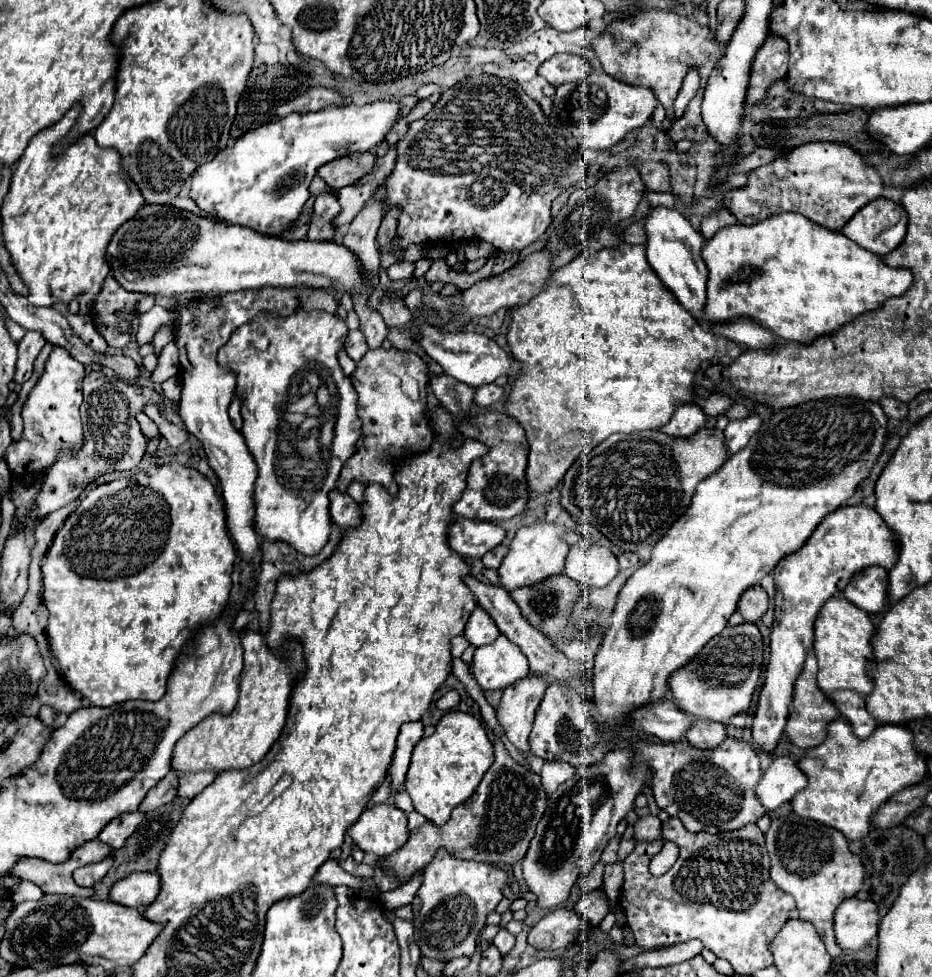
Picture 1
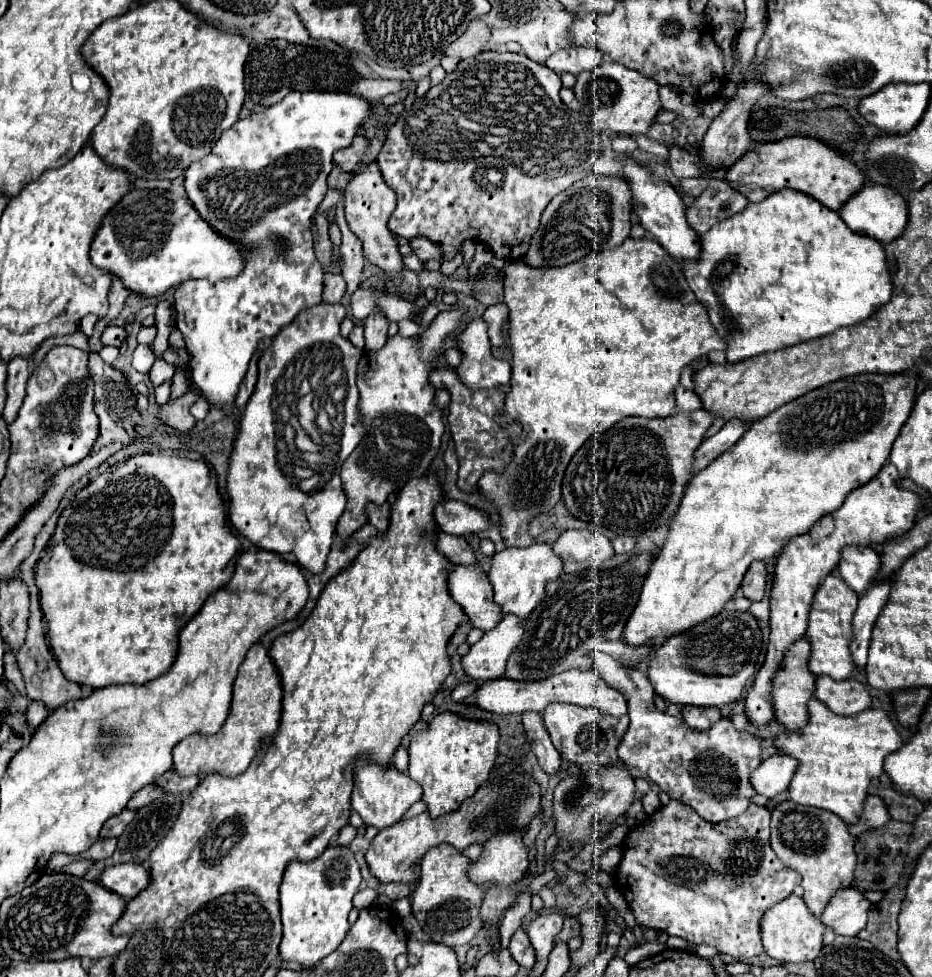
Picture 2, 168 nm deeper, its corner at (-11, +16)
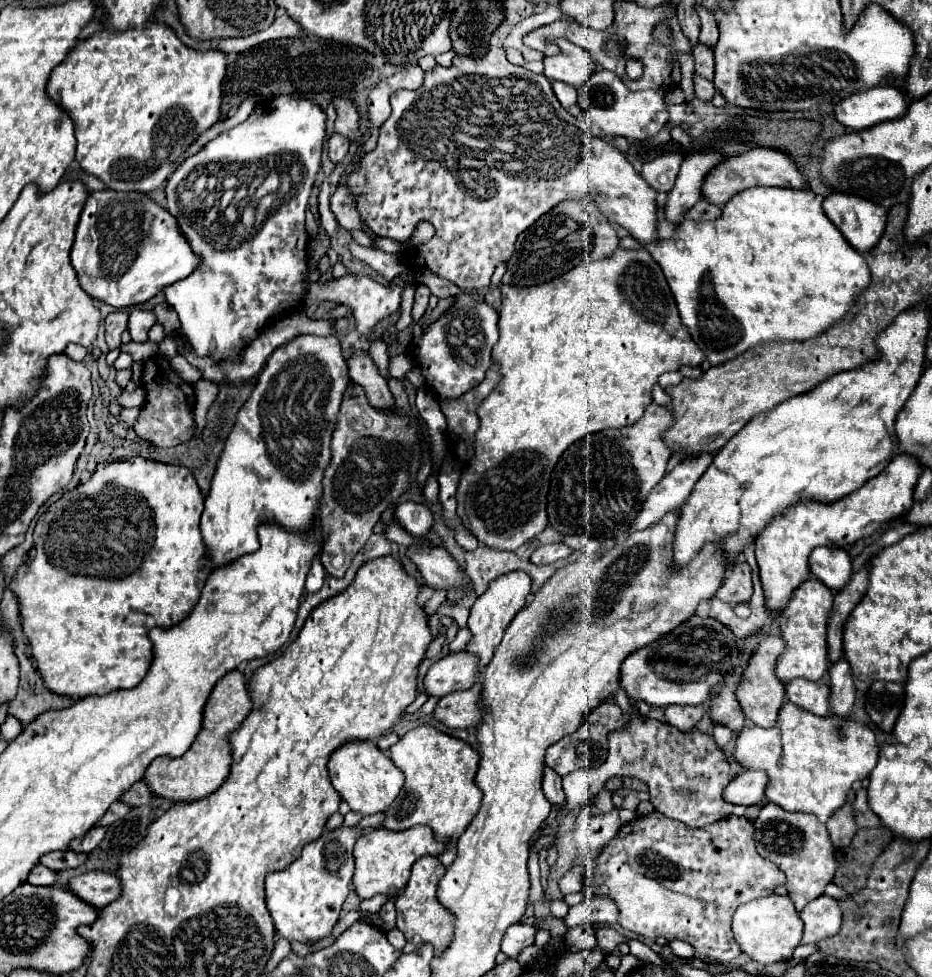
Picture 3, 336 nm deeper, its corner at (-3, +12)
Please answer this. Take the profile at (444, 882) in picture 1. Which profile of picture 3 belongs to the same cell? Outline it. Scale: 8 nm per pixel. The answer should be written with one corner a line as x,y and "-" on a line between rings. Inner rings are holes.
422,856
420,860
414,862
412,876
406,888
396,896
396,928
408,940
408,944
404,946
404,952
414,952
416,948
420,948
420,944
430,942
434,946
436,956
440,956
450,946
454,938
456,916
446,906
442,906
440,900
436,898
436,888
444,874
446,874
446,868
436,856

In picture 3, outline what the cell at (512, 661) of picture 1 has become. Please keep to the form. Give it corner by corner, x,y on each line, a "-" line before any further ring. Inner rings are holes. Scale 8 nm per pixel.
468,650
448,654
440,658
426,674
424,684
430,696
446,696
454,690
468,690
480,678
480,658

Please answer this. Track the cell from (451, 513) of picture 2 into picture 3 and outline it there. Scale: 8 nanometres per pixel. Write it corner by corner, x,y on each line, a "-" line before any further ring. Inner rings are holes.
402,502
400,506
396,506
394,516
396,520
400,520
400,524
404,524
404,528
408,528
408,532
416,536
426,536
434,526
432,510
426,504

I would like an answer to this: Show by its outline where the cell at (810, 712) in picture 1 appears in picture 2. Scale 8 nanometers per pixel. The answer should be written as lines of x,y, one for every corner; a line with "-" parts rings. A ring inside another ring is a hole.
800,638
788,648
784,654
784,664
780,666
780,672
772,678
772,704
774,704
774,720
782,724
786,730
800,730
804,724
808,724
808,710
806,704
814,696
814,680
816,676
808,670
808,654
810,654
810,642
806,638

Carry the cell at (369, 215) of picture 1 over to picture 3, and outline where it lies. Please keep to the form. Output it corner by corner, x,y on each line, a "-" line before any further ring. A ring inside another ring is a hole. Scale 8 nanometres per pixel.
368,350
354,352
354,356
350,356
350,360
348,360
348,366
350,366
352,382
360,384
368,392
372,404
376,404
378,408
390,408
392,406
394,398
392,398
388,384
382,378
382,374
380,374
378,366
374,364

